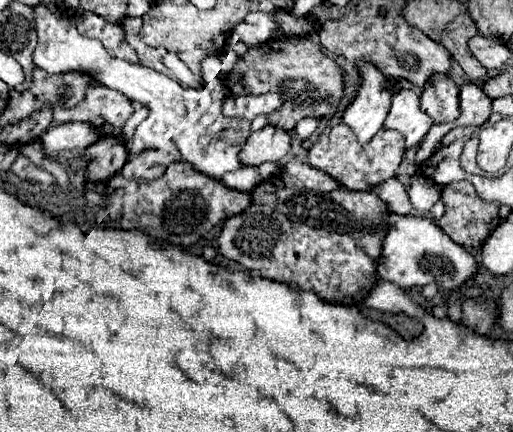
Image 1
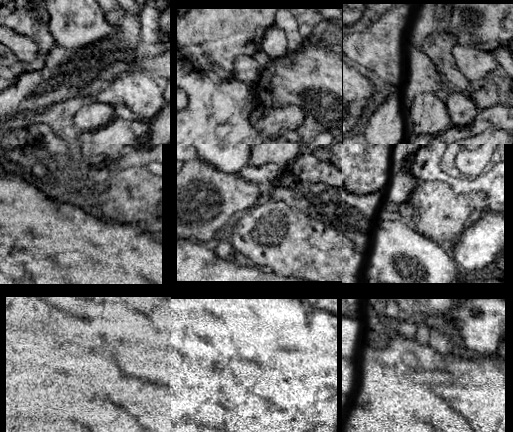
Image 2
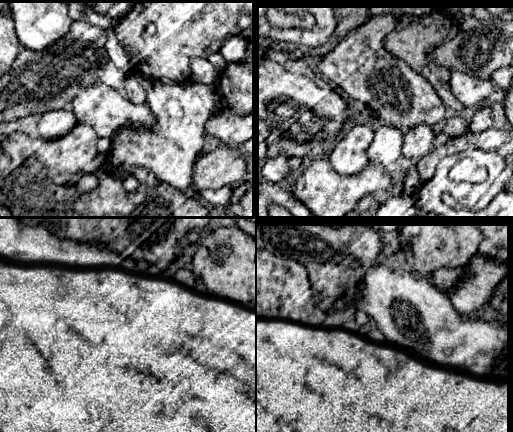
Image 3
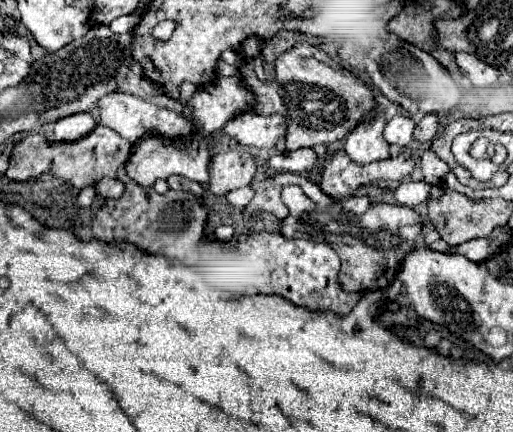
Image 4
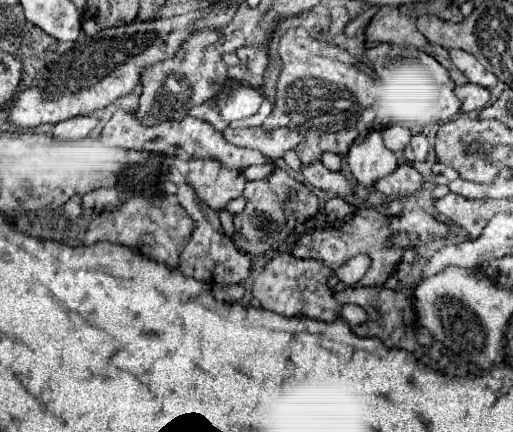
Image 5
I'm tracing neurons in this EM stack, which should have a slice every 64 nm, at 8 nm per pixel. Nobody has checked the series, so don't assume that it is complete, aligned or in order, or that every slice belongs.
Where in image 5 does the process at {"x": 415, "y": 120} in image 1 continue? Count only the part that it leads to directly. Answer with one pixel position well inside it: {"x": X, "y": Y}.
{"x": 397, "y": 137}

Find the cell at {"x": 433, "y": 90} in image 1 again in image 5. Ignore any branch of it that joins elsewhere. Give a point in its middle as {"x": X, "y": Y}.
{"x": 418, "y": 151}

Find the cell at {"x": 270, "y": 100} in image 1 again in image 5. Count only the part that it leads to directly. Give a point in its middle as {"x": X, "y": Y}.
{"x": 274, "y": 144}

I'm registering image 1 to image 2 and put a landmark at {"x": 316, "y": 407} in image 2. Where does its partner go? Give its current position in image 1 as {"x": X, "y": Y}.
{"x": 306, "y": 392}

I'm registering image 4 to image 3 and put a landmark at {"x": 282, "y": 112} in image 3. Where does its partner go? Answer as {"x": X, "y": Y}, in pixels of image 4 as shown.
{"x": 296, "y": 98}

